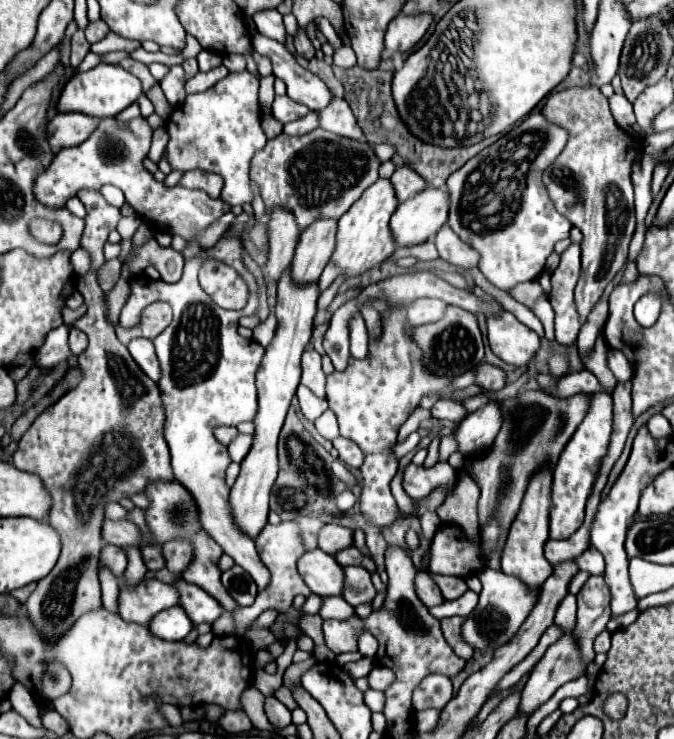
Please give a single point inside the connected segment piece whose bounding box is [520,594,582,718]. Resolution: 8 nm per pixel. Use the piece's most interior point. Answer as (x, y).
(561, 663)

